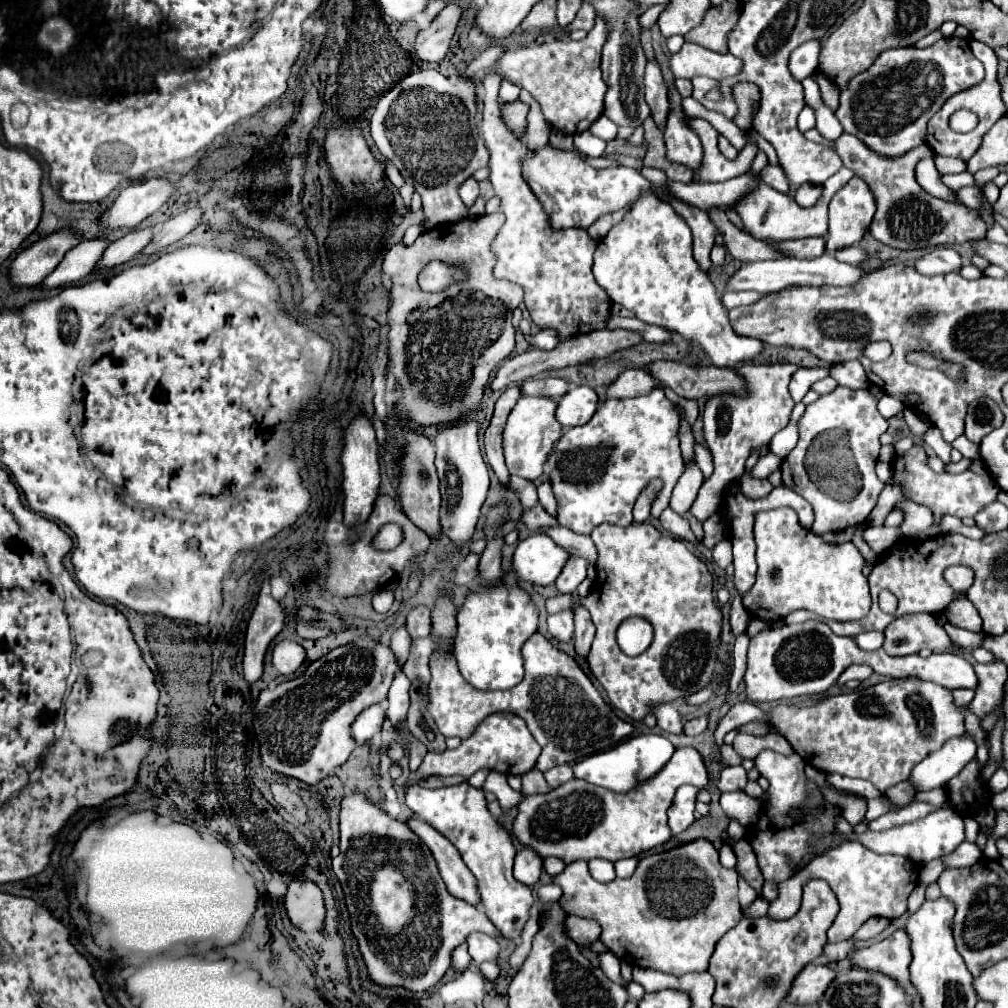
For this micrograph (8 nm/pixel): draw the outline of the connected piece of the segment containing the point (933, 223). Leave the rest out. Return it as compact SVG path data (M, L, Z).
M843 134L835 142L835 152L841 156L843 164L855 172L855 176L867 180L869 188L875 192L879 202L873 222L869 226L869 234L881 244L899 248L899 250L915 250L927 246L943 246L943 244L963 244L973 240L983 240L987 226L977 216L975 210L969 210L963 204L945 202L931 194L927 194L915 180L915 166L919 160L933 156L927 144L905 152L897 158L887 158L873 152L863 140L853 134Z

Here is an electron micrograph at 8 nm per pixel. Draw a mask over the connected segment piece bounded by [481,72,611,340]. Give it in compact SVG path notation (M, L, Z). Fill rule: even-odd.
M487 72L487 76L483 78L485 92L481 94L481 134L491 152L491 182L495 194L503 200L503 212L507 216L505 224L501 226L491 244L491 252L497 258L493 276L519 284L523 288L523 302L531 314L531 320L541 330L553 330L559 340L567 340L571 336L587 334L593 330L603 330L607 328L607 320L611 316L611 298L591 274L591 262L597 242L583 228L551 228L545 208L523 178L521 160L527 152L527 144L507 128L501 118L501 112L495 114L495 106L499 106L499 84L499 76Z

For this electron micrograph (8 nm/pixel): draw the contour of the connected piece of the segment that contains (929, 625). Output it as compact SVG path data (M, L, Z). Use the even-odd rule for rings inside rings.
M907 614L885 628L883 650L891 656L909 656L919 650L953 650L955 644L931 614Z

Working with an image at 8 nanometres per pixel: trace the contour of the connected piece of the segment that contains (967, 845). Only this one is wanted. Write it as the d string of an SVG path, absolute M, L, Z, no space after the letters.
M963 842L953 854L941 857L947 869L951 868L963 868L963 866L971 866L975 864L979 858L983 856L983 852L971 844L971 842Z

